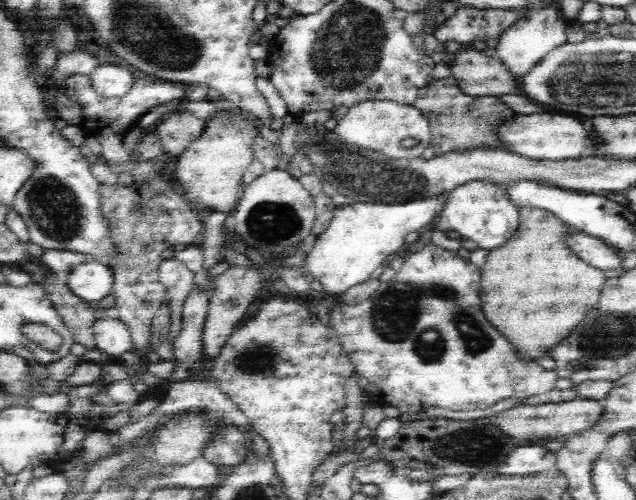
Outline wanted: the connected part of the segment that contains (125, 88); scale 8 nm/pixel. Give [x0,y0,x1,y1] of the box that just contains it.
[91,63,136,99]

